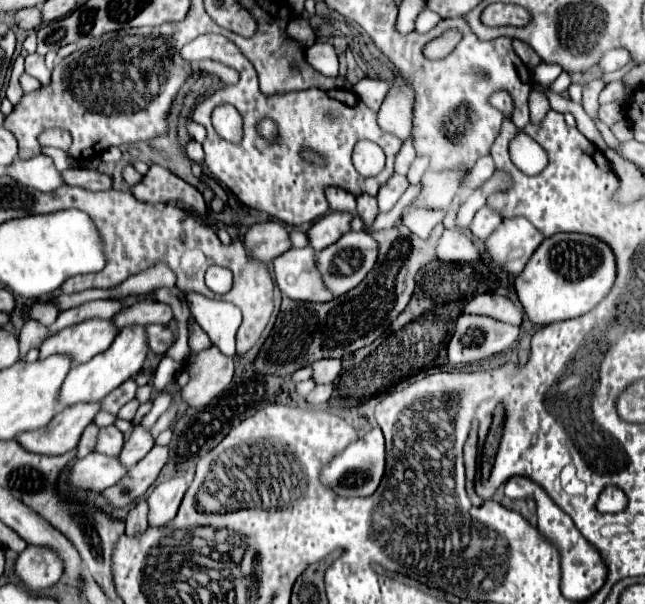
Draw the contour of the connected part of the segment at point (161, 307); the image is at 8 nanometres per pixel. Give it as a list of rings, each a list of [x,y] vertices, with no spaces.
[[[138,303],[138,307],[132,307],[130,311],[122,311],[122,315],[114,317],[118,319],[118,325],[130,325],[130,323],[142,323],[142,325],[150,325],[150,323],[162,323],[168,325],[174,319],[172,309],[166,303]]]

